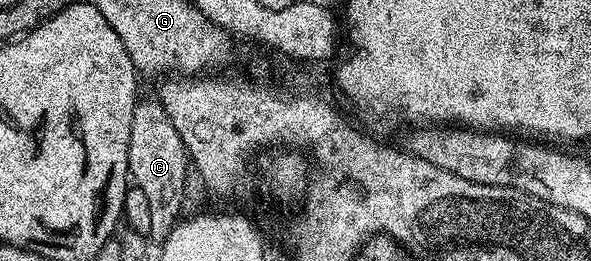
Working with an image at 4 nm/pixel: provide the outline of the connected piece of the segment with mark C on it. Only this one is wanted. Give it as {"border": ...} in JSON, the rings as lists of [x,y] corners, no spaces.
{"border":[[[156,100],[136,102],[129,133],[127,169],[134,186],[144,192],[148,199],[148,212],[151,216],[148,240],[152,244],[160,245],[180,220],[187,169],[189,173],[189,158],[177,129]]]}

